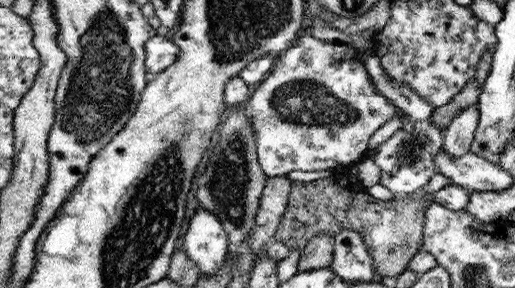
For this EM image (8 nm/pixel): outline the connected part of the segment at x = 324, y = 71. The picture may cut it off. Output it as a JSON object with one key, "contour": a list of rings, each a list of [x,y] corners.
{"contour":[[[303,32],[297,45],[282,52],[274,69],[244,103],[257,141],[257,159],[268,178],[287,176],[292,171],[333,170],[338,166],[368,159],[368,141],[392,117],[406,117],[402,109],[392,107],[388,97],[376,95],[368,83],[364,54],[345,43],[324,42]]]}

